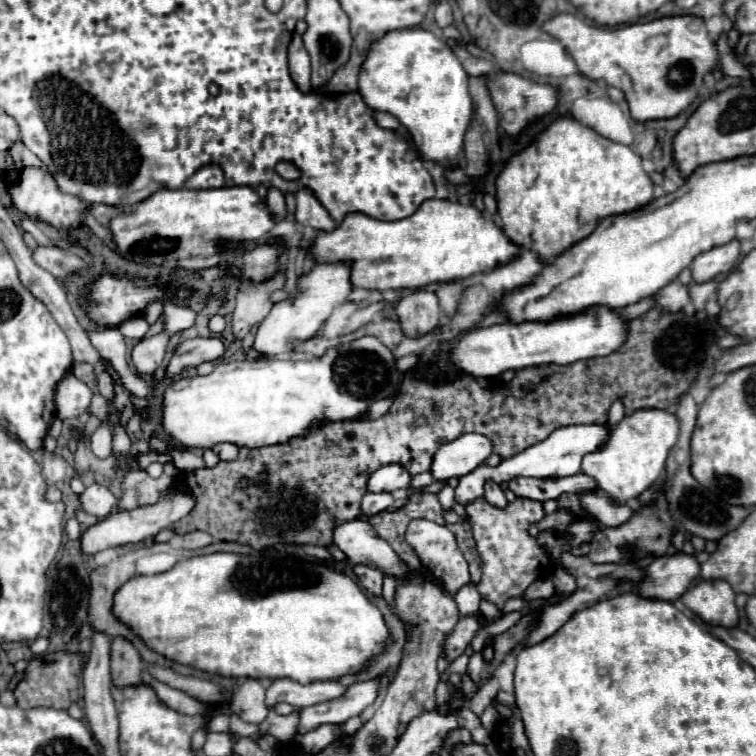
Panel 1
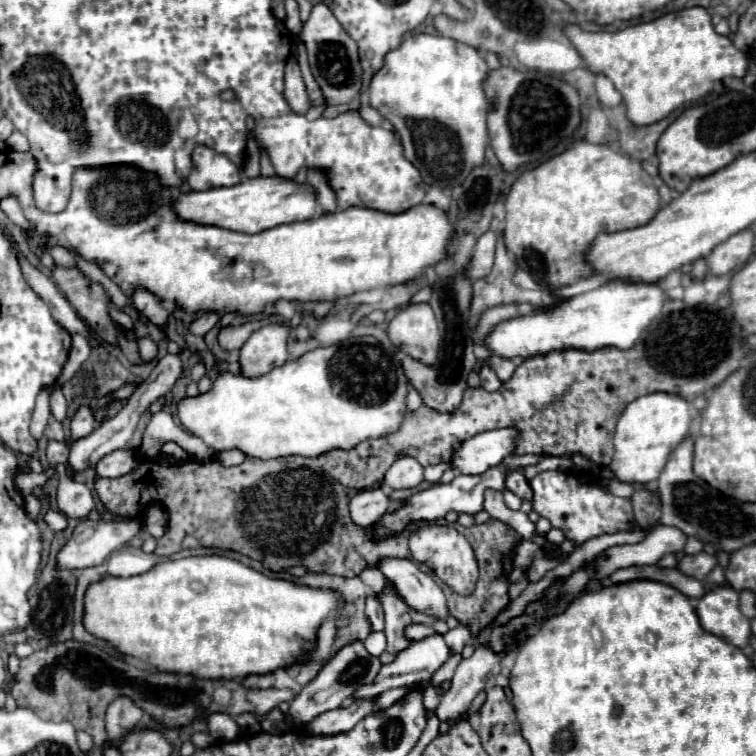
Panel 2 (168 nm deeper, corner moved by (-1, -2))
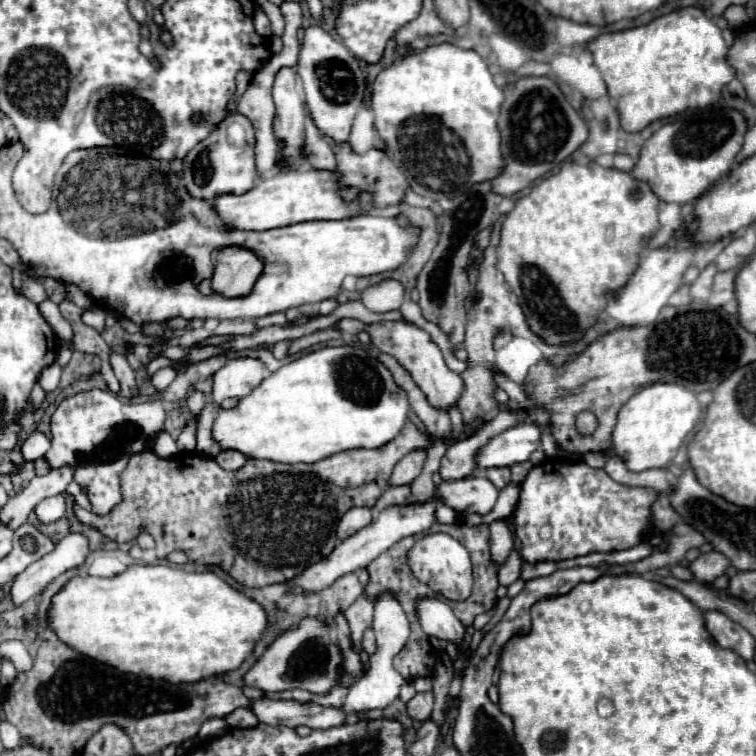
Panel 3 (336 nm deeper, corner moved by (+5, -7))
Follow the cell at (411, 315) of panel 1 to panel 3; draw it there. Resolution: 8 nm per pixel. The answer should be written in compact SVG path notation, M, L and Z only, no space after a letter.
M344 318L338 322L338 328L342 332L350 332L350 334L358 334L358 332L368 332L372 338L372 346L384 354L390 354L398 360L398 364L402 364L402 368L406 368L406 372L410 372L412 380L418 384L418 388L426 394L428 402L438 408L438 410L450 410L452 406L458 404L462 392L464 392L464 384L460 374L452 372L446 362L444 356L440 352L440 348L432 342L432 338L418 328L412 322L406 320L398 320L398 322L376 322L376 324L364 324L356 318Z

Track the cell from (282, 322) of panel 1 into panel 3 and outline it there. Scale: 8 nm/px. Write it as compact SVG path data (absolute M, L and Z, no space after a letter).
M230 358L212 380L212 402L216 408L236 408L242 396L248 396L264 378L268 370L258 358Z

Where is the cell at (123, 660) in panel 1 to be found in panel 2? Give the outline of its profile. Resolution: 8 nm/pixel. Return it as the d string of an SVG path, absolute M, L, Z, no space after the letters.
M128 697L114 699L106 711L108 739L110 741L120 739L124 733L128 733L132 727L138 725L142 715L144 715L144 711L140 711L140 707L136 707L136 703L132 703L132 699L128 699Z

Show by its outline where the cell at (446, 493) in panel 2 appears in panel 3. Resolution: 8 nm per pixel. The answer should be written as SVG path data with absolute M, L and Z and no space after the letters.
M438 498L426 502L426 504L412 504L412 506L392 506L392 508L386 508L384 512L380 512L380 516L370 522L366 528L358 530L356 534L352 534L350 538L338 542L338 546L334 548L334 552L330 556L326 556L326 560L320 560L318 564L312 564L310 568L306 568L306 572L298 572L298 576L290 578L286 582L288 588L302 588L304 594L310 594L310 592L318 592L318 590L324 590L328 586L332 586L340 576L348 574L348 572L356 572L360 568L366 568L372 560L376 560L382 552L386 552L394 542L406 538L406 536L412 536L412 534L420 534L420 532L426 532L434 522L434 510L438 506Z

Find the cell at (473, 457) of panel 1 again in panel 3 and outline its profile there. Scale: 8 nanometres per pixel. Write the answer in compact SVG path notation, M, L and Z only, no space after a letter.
M526 420L490 440L480 448L478 466L498 468L526 462L534 450L542 446L542 428L534 420Z

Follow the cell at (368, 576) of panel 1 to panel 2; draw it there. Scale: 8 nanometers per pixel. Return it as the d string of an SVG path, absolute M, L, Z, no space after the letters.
M370 591L366 595L366 615L372 623L372 631L382 631L384 629L384 611L380 607L378 593L374 593L374 591Z

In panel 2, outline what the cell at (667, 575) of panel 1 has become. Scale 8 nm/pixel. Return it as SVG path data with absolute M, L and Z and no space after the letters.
M698 553L698 555L682 555L678 559L678 571L704 581L704 577L710 573L710 569L716 565L716 557L708 555L708 553Z

